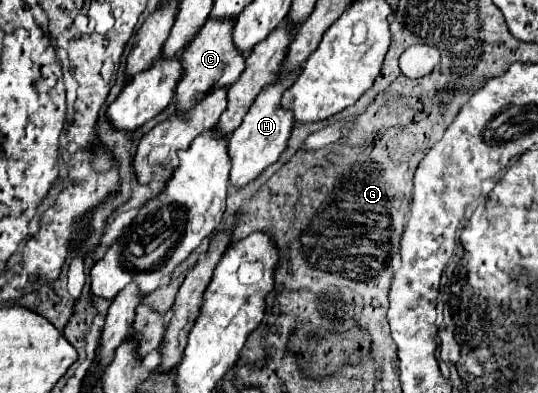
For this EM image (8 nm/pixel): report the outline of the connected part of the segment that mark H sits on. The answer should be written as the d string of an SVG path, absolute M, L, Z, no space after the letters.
M290 73L286 77L280 77L274 85L266 87L256 97L256 101L250 107L250 111L246 113L242 125L228 137L228 155L232 161L230 185L234 189L242 189L248 183L252 183L254 179L258 179L262 175L262 171L266 167L270 167L272 163L276 163L280 153L286 149L286 143L288 143L288 137L290 137L294 123L292 123L292 113L284 111L280 107L280 97L282 97L284 89L294 83L296 77L298 77L298 73Z

